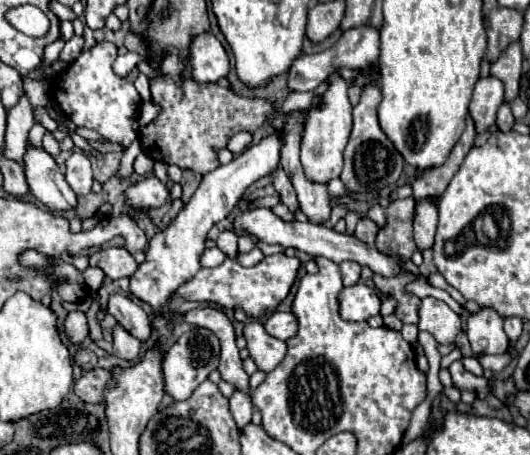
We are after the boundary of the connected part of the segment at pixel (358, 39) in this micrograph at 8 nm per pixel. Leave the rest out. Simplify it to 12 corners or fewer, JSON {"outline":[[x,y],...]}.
{"outline":[[373,25],[347,29],[321,53],[289,69],[289,91],[313,91],[335,69],[363,69],[379,57]]}

